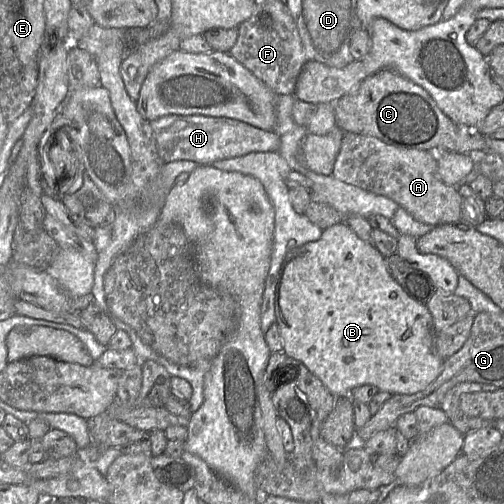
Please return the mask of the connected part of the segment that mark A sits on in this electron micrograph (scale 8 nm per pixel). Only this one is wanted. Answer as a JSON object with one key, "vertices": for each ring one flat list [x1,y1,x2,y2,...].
{"vertices":[[345,132,332,176,395,201,414,219,429,225,461,221,461,199,457,188,446,185,437,173,436,152,399,148,378,138]]}

